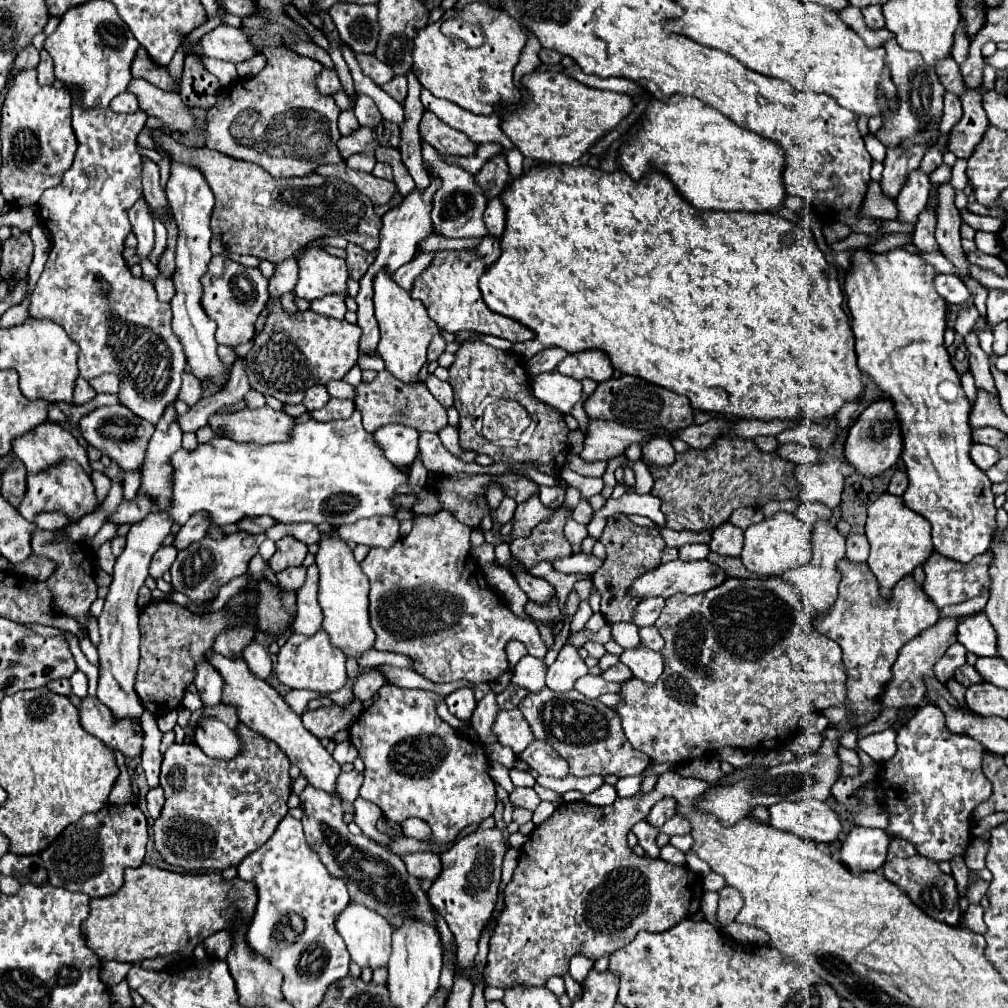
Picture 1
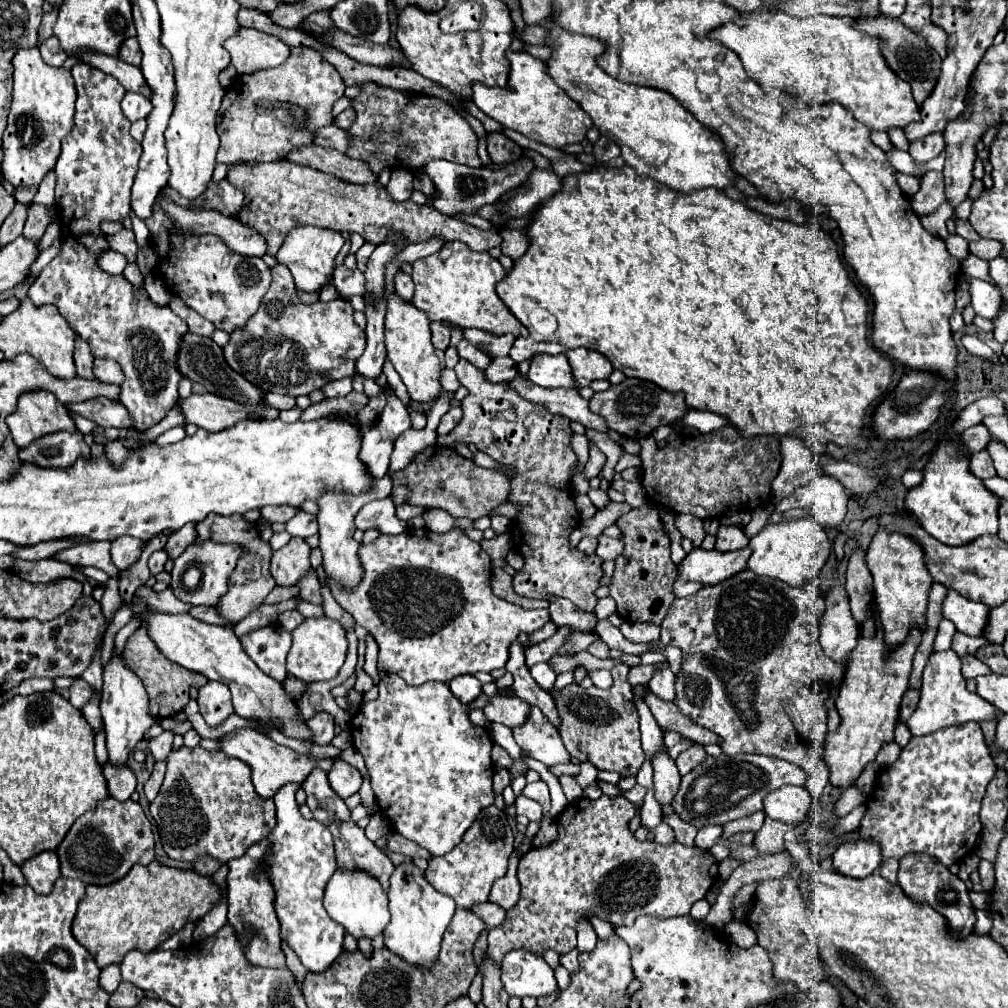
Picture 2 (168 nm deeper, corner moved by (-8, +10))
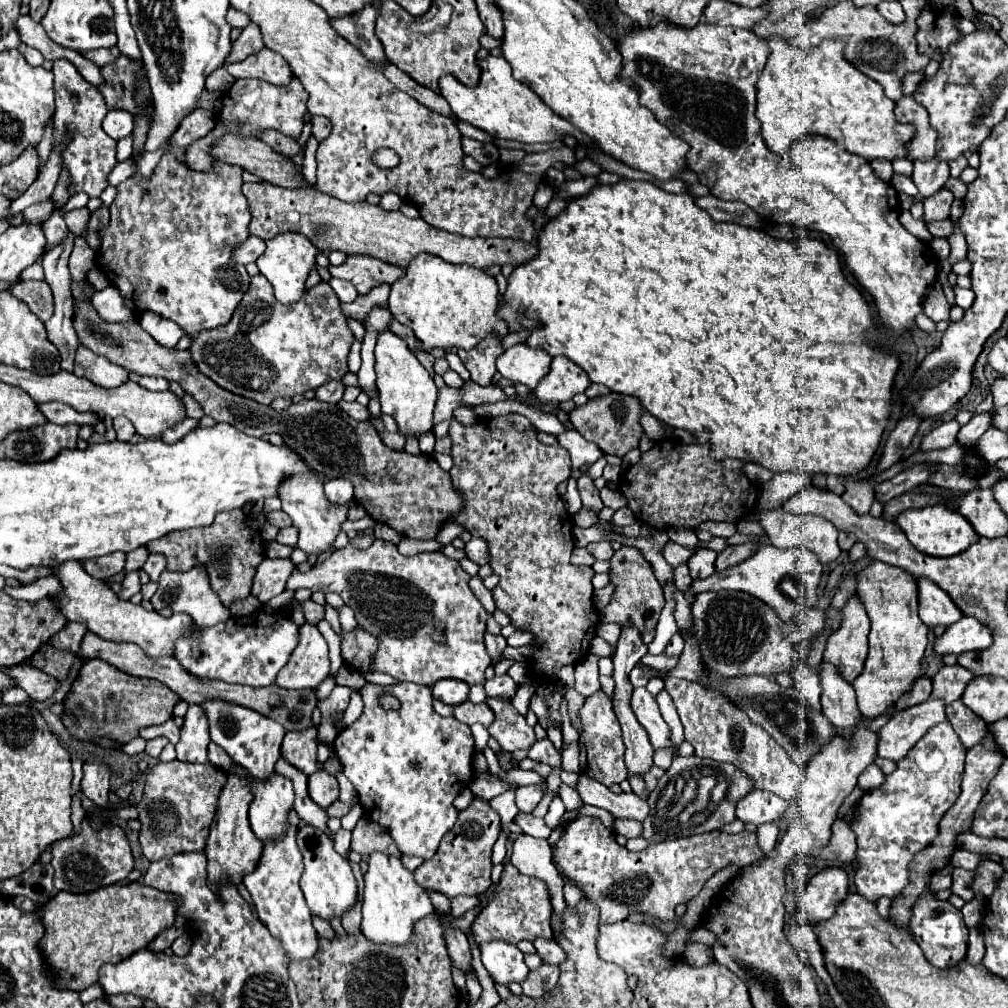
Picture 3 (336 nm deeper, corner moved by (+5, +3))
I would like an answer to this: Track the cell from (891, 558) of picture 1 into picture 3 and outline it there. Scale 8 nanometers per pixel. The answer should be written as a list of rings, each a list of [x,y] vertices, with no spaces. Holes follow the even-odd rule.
[[[872,561],[856,575],[856,593],[860,595],[870,617],[870,651],[864,671],[852,681],[858,697],[858,709],[864,717],[874,719],[886,713],[888,705],[910,689],[920,671],[920,659],[926,651],[928,627],[918,617],[918,585],[916,579],[900,567],[884,561]]]

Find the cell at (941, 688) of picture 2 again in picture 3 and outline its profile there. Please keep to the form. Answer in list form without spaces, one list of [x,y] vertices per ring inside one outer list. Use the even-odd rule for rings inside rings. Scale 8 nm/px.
[[[926,699],[910,709],[896,711],[880,729],[878,757],[900,761],[922,739],[930,727],[946,721],[946,703],[942,699]]]

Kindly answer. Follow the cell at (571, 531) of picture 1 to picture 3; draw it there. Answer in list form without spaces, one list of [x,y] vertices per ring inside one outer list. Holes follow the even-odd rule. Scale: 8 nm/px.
[[[576,547],[574,551],[572,551],[572,557],[570,557],[570,563],[572,565],[592,565],[596,559],[586,551],[586,549],[582,549],[582,547]]]

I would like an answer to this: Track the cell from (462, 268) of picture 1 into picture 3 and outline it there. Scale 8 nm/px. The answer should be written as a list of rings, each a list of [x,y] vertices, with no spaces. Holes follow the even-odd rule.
[[[430,253],[412,259],[406,267],[406,275],[392,283],[388,305],[390,311],[394,311],[394,319],[408,325],[424,343],[424,349],[458,347],[470,351],[490,333],[496,333],[500,339],[508,335],[506,323],[496,317],[496,279],[472,265],[452,265]]]

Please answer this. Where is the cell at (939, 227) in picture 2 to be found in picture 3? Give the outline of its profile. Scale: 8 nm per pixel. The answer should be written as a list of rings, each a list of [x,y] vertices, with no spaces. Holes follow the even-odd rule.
[[[942,187],[936,195],[928,197],[924,201],[924,221],[936,221],[936,219],[946,219],[950,215],[950,205],[954,201],[954,193],[948,187]]]

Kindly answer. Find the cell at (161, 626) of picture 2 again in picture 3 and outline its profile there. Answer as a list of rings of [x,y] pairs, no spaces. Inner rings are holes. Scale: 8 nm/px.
[[[70,559],[56,569],[56,577],[62,581],[64,593],[58,595],[60,609],[68,621],[78,621],[88,625],[88,631],[96,633],[102,639],[116,643],[134,643],[150,657],[176,657],[176,641],[186,635],[194,635],[198,629],[194,619],[186,613],[174,613],[170,617],[162,617],[158,611],[146,611],[142,605],[134,605],[130,601],[120,599],[108,585],[90,577],[80,561]]]

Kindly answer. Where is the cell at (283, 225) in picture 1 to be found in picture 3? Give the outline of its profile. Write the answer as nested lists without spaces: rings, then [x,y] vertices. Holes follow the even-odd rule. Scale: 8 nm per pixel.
[[[260,181],[260,183],[244,183],[242,193],[248,199],[252,221],[250,235],[260,239],[270,239],[278,233],[294,231],[306,235],[320,251],[344,251],[344,253],[360,253],[382,259],[390,265],[408,267],[408,263],[420,253],[438,255],[450,263],[466,263],[480,269],[490,265],[520,265],[536,255],[536,243],[526,243],[518,239],[484,239],[484,237],[460,237],[442,229],[432,227],[424,219],[410,219],[402,211],[384,211],[378,205],[370,205],[368,201],[346,203],[328,193],[316,191],[314,187],[300,189],[284,189],[280,185]]]

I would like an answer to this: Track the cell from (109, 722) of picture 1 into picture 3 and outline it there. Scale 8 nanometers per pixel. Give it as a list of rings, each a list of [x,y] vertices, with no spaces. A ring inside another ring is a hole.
[[[26,665],[10,667],[10,673],[18,679],[18,687],[22,687],[36,701],[48,701],[60,687],[60,681],[52,675],[46,675],[44,671],[34,671]]]

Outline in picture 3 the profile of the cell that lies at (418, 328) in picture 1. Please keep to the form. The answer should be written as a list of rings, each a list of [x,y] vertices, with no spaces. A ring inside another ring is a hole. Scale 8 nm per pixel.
[[[384,331],[378,337],[376,349],[376,387],[380,391],[382,413],[392,415],[398,421],[398,427],[404,435],[420,435],[432,431],[432,411],[436,405],[438,389],[432,381],[432,375],[422,367],[416,355],[408,349],[406,341],[392,331]]]

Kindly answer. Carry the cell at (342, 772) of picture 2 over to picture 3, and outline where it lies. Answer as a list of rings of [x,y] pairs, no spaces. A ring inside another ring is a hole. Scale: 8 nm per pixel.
[[[316,771],[308,777],[308,793],[320,807],[330,807],[338,799],[338,781],[328,771]]]

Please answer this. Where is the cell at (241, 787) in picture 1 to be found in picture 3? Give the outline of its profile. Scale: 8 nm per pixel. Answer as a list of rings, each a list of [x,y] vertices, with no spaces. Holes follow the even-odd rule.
[[[170,761],[170,763],[158,763],[150,769],[148,777],[146,777],[146,787],[144,787],[144,795],[142,801],[136,805],[138,811],[138,819],[142,823],[140,829],[140,847],[142,853],[148,861],[158,861],[170,855],[178,855],[178,853],[190,853],[190,851],[204,851],[206,849],[206,839],[210,833],[210,823],[216,817],[216,809],[218,809],[218,797],[222,787],[226,785],[228,777],[226,771],[222,771],[220,767],[212,765],[212,763],[186,763],[186,761]]]

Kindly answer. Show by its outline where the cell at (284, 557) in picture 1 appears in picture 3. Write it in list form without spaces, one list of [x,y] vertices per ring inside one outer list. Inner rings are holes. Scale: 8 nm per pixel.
[[[266,557],[256,567],[252,595],[256,595],[262,603],[280,595],[286,589],[286,581],[294,573],[294,569],[296,569],[296,565],[290,559],[270,559],[270,557]]]

